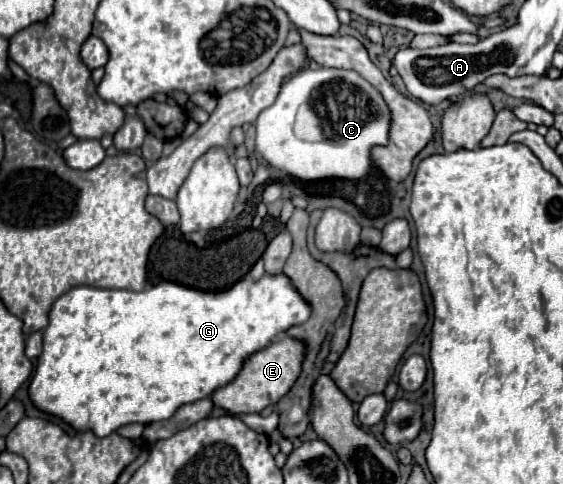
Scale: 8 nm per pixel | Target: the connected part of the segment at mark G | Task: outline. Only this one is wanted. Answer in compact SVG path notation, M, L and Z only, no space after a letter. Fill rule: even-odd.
M284 273L274 277L264 275L256 283L244 277L222 293L204 293L170 281L140 293L80 285L58 297L52 305L28 397L40 411L60 417L80 433L92 431L96 437L106 437L130 423L148 425L164 421L180 405L206 399L218 387L230 383L248 355L266 347L274 335L304 323L308 317L308 303Z

